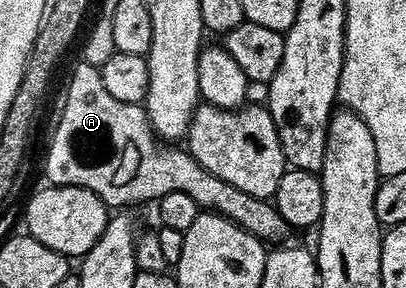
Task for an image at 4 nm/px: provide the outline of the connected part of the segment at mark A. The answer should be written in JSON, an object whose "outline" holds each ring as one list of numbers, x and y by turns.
{"outline":[[78,62,74,73,70,76,70,85,66,88,66,101,62,104,62,113,58,116,58,125,50,136,50,149,46,152,46,176,51,185,75,184,81,188,92,190,111,209,122,210,125,204,142,204,145,200,156,202,164,194,179,192,188,194,199,209,216,212,228,218,236,226,248,230,248,234,257,240,274,246,288,233,288,225,280,218,276,206,270,200,261,200,252,194,244,194,240,186,232,186,232,182,224,182,224,178,216,178,189,151,182,146,171,146,155,136,150,129,150,119,142,104,120,102,120,98,112,98,102,81,99,65,89,62]]}

